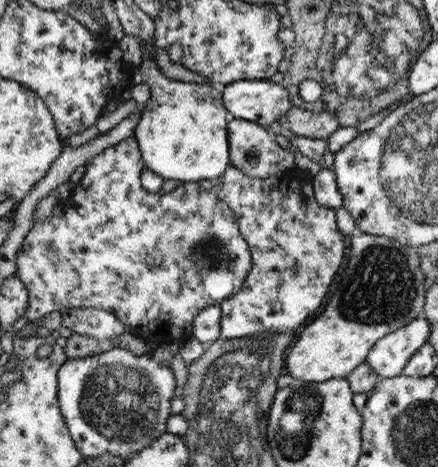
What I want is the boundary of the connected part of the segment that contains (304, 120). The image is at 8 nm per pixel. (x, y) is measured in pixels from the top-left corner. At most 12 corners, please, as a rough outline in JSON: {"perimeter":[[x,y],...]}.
{"perimeter":[[291,106],[286,126],[295,135],[328,138],[338,131],[332,112]]}

